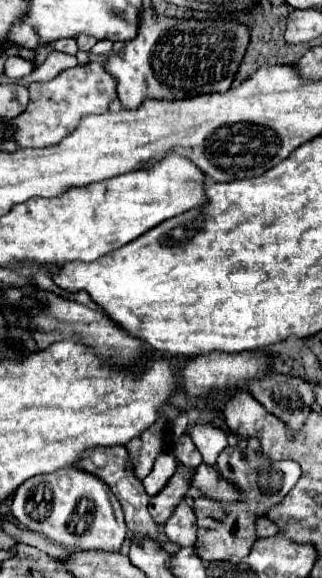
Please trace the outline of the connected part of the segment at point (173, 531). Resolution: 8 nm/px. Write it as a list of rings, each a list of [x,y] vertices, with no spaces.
[[[180,501],[172,517],[164,525],[166,537],[180,547],[194,547],[196,543],[196,515],[194,509],[186,505],[186,501]]]

